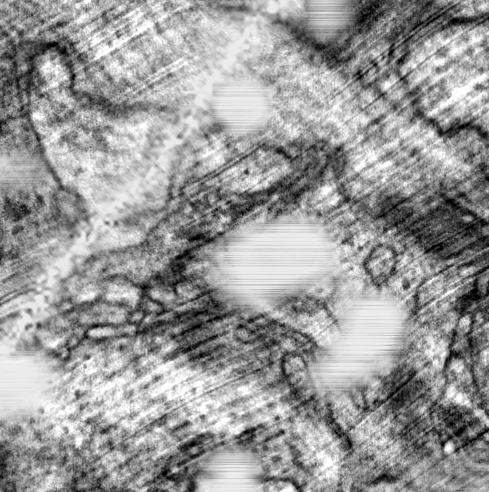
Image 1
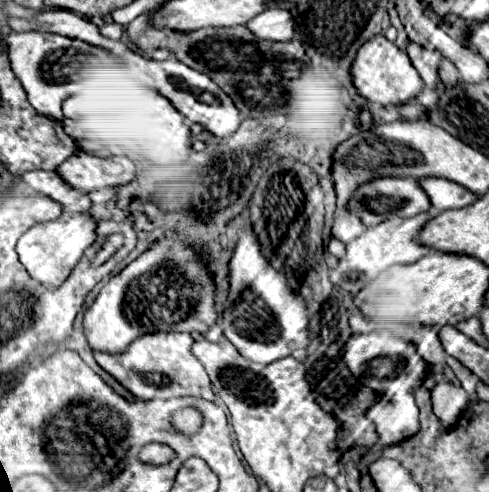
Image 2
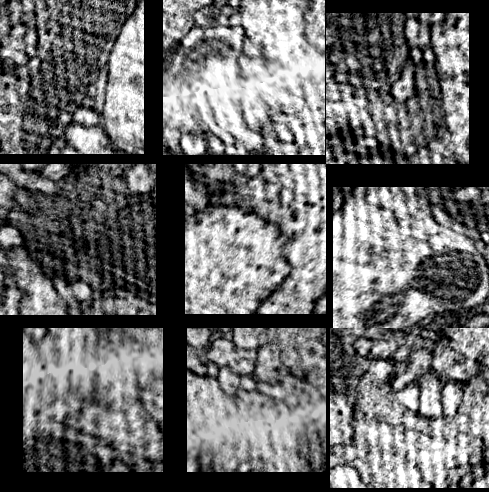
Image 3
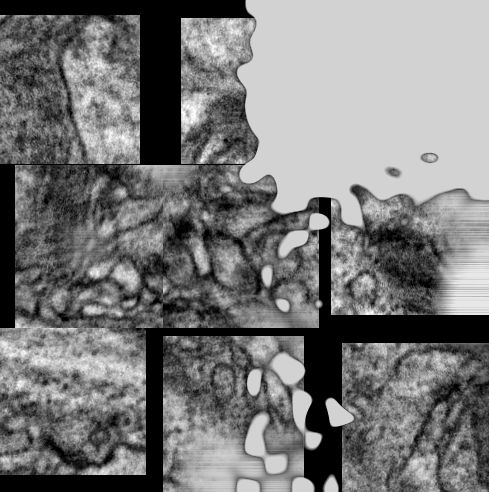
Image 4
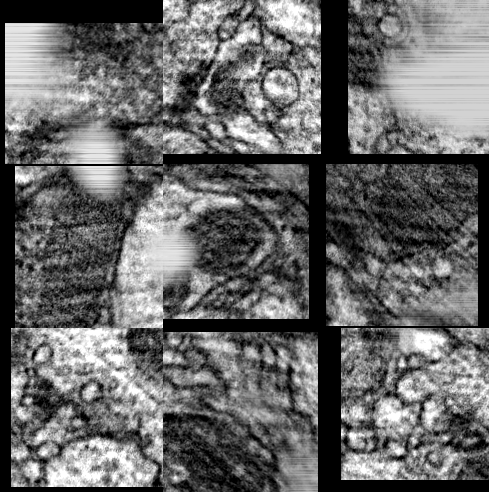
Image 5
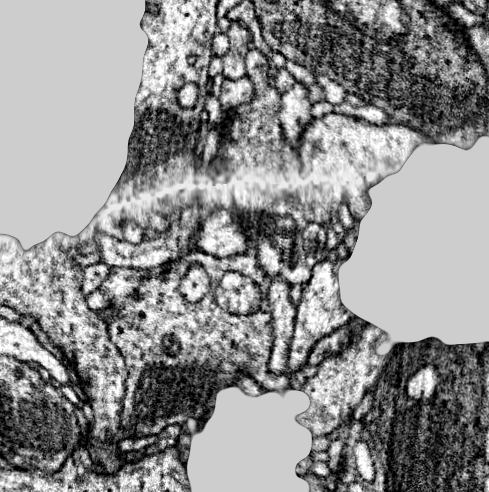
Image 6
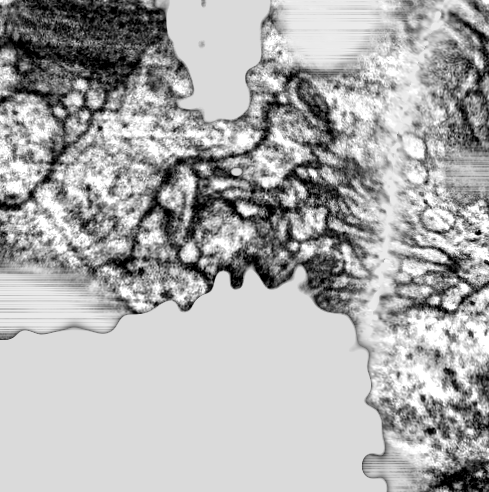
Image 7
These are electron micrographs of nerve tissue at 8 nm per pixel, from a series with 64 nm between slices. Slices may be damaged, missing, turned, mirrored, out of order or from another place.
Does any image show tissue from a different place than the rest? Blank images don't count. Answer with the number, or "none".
2

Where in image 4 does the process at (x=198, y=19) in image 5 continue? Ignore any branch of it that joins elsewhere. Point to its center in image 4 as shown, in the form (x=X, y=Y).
(x=163, y=222)

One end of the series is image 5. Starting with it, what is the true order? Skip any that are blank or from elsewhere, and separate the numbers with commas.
5, 3, 6, 4, 1, 7

